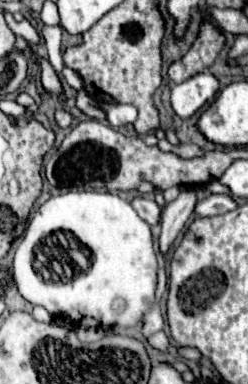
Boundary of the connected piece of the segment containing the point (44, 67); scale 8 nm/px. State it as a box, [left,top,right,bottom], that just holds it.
[39,56,63,96]

